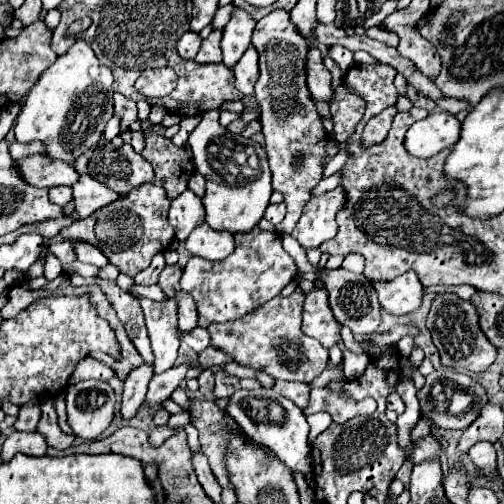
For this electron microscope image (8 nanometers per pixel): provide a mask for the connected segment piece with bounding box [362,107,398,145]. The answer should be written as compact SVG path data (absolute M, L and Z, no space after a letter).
M388 107L384 109L380 115L372 117L368 121L368 125L364 127L364 135L362 135L362 141L364 145L374 145L374 143L380 143L382 139L386 139L388 131L390 131L390 123L392 123L392 117L398 113L396 107Z

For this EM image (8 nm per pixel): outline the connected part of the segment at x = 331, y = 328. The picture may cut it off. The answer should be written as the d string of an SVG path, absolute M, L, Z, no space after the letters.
M314 287L306 293L304 311L302 311L302 331L322 343L322 347L330 349L340 343L340 325L336 323L330 305L328 291L324 287Z

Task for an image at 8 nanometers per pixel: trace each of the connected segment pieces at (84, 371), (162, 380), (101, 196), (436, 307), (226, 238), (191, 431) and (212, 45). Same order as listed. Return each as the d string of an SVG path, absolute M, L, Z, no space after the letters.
M86 357L86 361L76 367L76 371L74 371L74 375L71 375L68 384L73 385L80 381L80 379L100 379L100 381L108 381L115 375L116 373L108 365L104 365L104 363L100 363L100 361L92 357Z
M182 363L180 367L176 369L168 369L166 373L162 375L156 375L152 381L150 381L150 387L148 387L148 395L146 395L146 405L156 405L164 399L168 399L172 395L172 391L182 383L186 371L190 369L192 365L190 363Z
M82 175L78 183L72 185L74 189L74 201L76 201L76 213L80 217L88 217L100 207L106 207L120 199L116 191L112 191L106 183L100 183L98 179L90 175Z
M438 293L434 297L428 319L426 319L426 327L428 327L428 331L434 339L434 345L438 347L442 365L480 373L480 371L488 369L494 363L496 347L492 347L492 343L484 335L484 331L480 329L478 319L480 319L480 315L478 315L476 307L470 301L460 299L458 295Z
M202 223L188 235L186 249L208 261L220 261L234 251L234 235L228 231L216 231L208 223Z
M188 423L184 426L184 431L187 434L187 443L191 451L193 453L203 453L197 429L191 423Z
M220 29L212 31L212 33L204 39L204 43L202 43L202 47L200 47L198 55L196 55L196 61L198 61L198 63L220 63L220 61L222 61L220 39L222 39L222 31L220 31Z

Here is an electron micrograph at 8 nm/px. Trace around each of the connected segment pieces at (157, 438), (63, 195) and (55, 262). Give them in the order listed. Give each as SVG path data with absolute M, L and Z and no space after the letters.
M164 425L164 427L156 427L156 429L150 433L148 441L150 441L152 447L160 447L168 437L172 437L172 433L174 433L174 429L168 429L166 425Z
M54 187L50 189L50 201L56 205L66 205L72 201L72 189L70 187Z
M48 255L48 259L46 259L46 271L44 271L44 277L46 279L54 279L54 277L58 277L62 273L62 263L60 263L60 259L54 255Z

